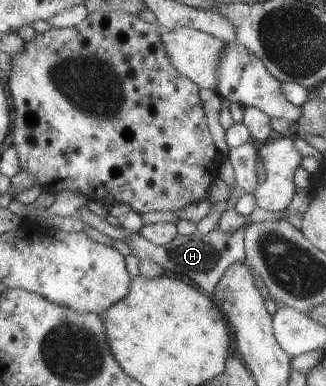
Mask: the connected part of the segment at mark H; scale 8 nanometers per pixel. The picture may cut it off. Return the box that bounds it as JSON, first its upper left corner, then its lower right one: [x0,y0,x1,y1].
[121,220,253,297]

